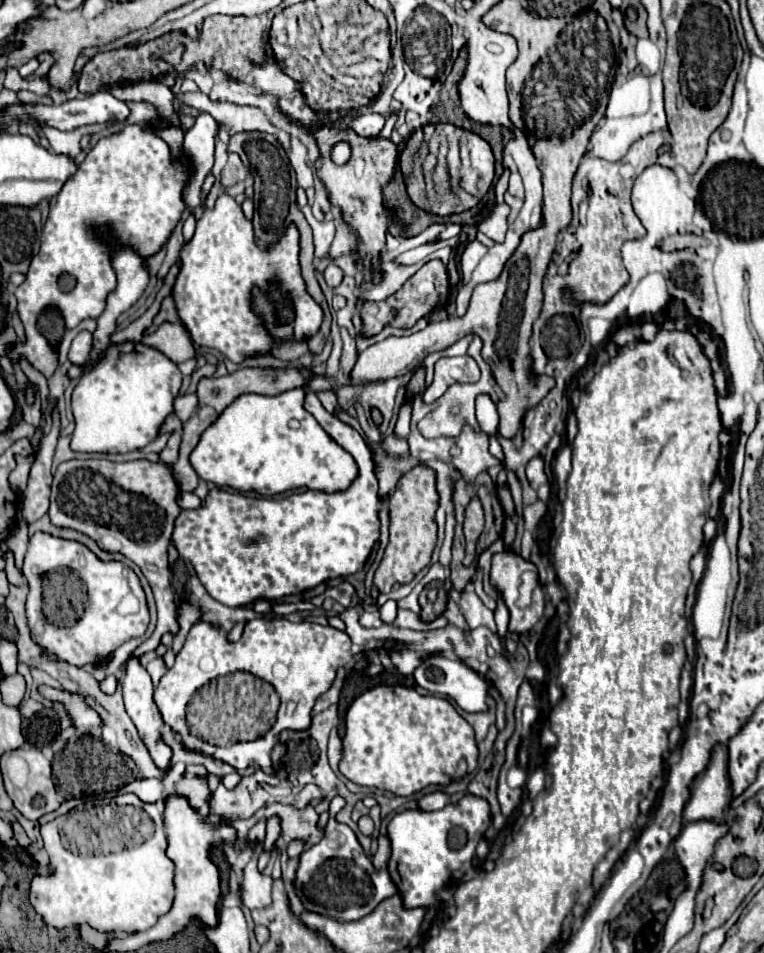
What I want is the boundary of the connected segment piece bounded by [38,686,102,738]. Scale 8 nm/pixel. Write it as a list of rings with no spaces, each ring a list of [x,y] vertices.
[[[40,686],[38,688],[40,696],[48,698],[54,704],[60,704],[68,716],[72,726],[76,726],[76,730],[80,734],[92,736],[92,738],[102,738],[102,718],[98,716],[98,712],[86,704],[86,698],[82,694],[72,694],[68,690],[60,690],[60,688],[52,688],[52,686]]]

